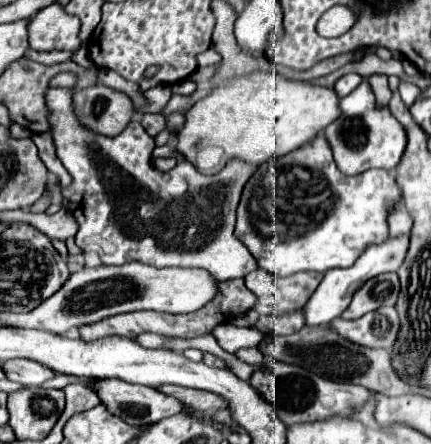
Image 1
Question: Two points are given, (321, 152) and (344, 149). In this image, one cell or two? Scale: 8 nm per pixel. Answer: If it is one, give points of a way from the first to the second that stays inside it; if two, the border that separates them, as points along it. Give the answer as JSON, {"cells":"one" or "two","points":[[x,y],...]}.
{"cells":"two","points":[[323,135],[328,139],[332,147],[335,163],[343,172],[343,175],[358,175],[371,169],[384,169],[392,172]]}

